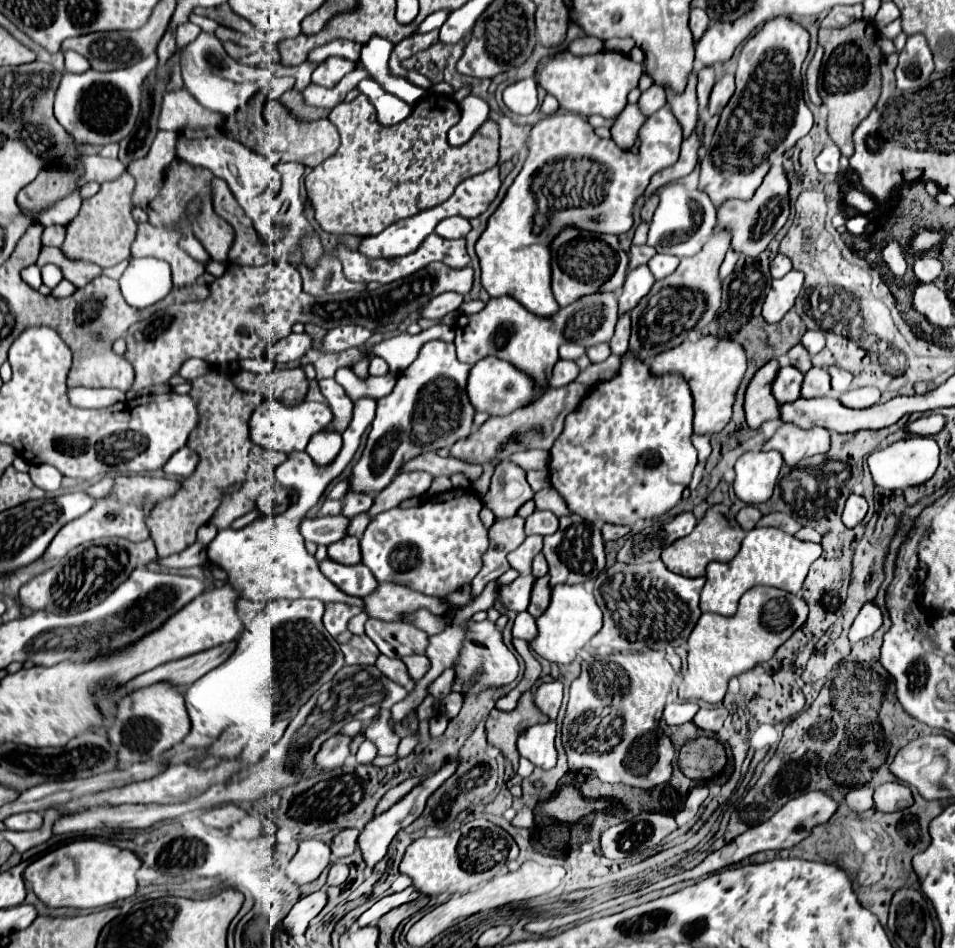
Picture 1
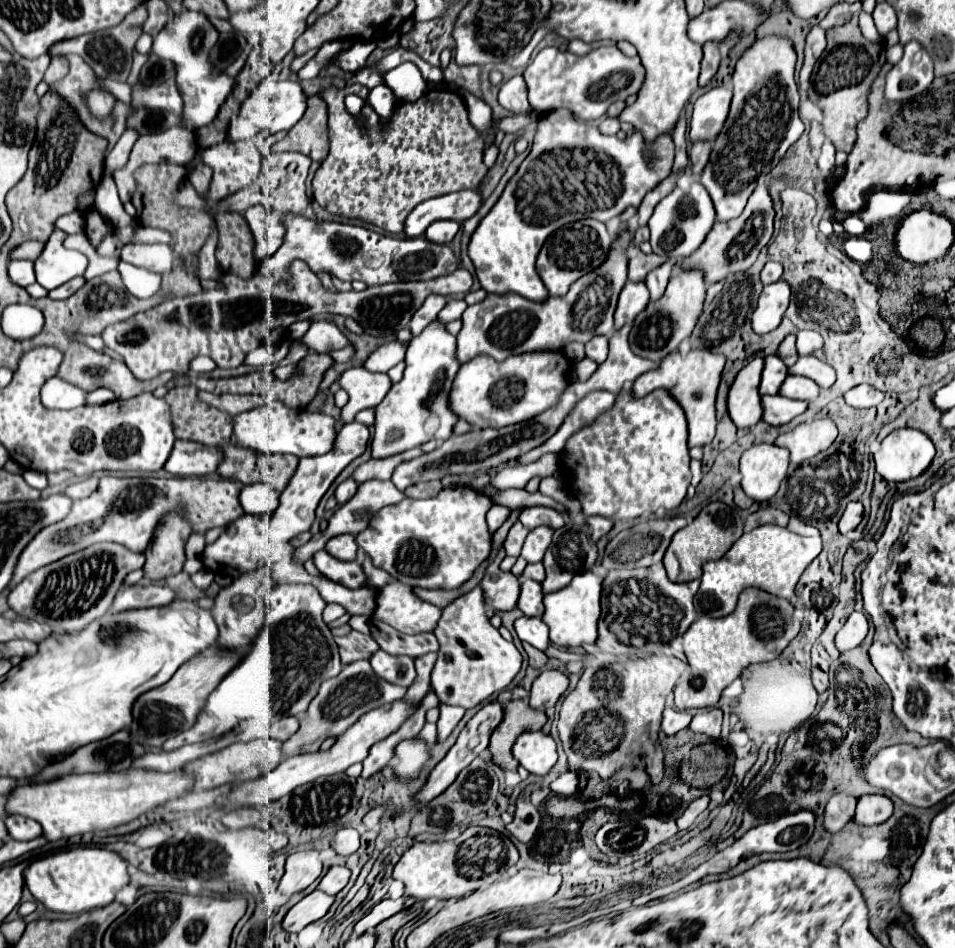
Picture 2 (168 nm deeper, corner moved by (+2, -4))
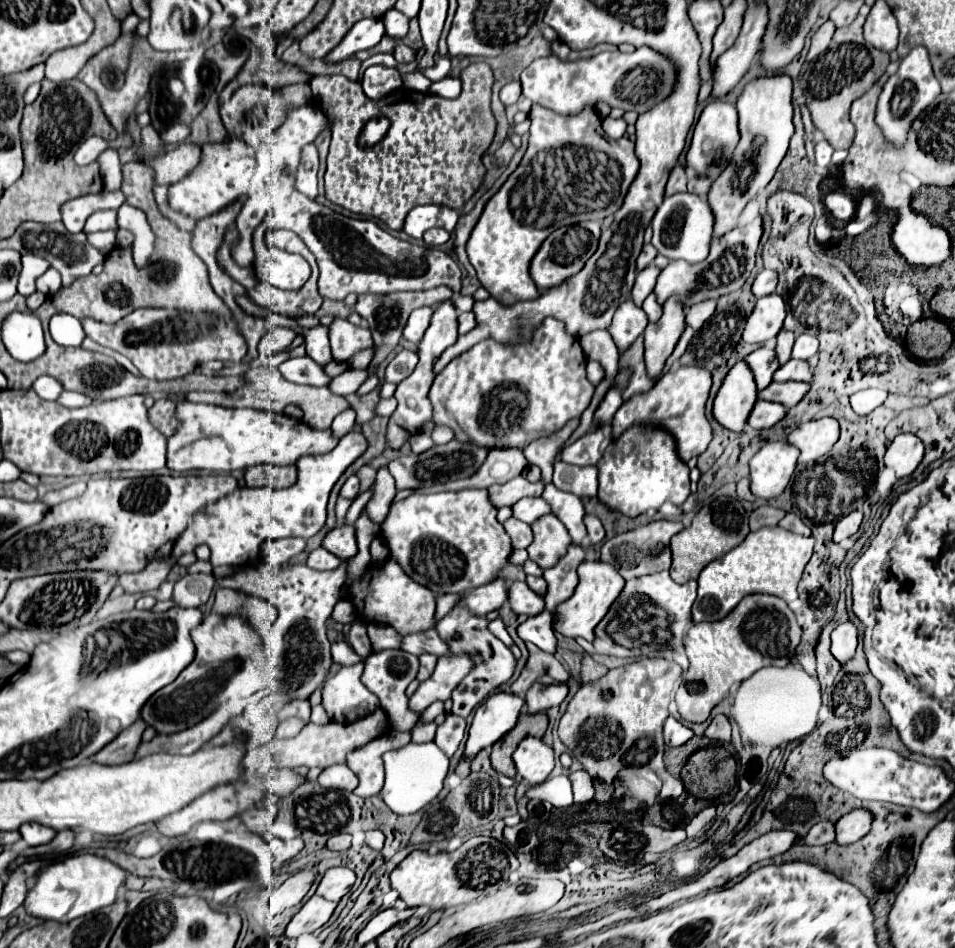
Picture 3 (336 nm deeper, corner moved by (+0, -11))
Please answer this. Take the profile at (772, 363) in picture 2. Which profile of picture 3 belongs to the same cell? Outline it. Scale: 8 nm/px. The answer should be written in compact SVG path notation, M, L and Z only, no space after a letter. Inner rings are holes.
M758 348L750 356L746 356L746 364L754 372L758 390L764 390L766 384L772 382L772 376L774 376L774 372L780 366L778 364L778 358L776 358L776 352L770 350L770 348Z

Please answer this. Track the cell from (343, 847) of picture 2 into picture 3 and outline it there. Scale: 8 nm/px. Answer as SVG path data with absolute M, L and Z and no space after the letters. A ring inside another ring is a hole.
M336 834L328 840L328 850L336 850L336 852L344 852L350 848L352 836L350 834Z

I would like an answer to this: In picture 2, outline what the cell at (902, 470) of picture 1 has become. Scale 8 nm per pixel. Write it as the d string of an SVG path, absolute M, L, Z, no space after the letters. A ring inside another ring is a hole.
M894 429L874 453L876 473L886 481L908 481L918 477L934 459L932 441L918 429Z

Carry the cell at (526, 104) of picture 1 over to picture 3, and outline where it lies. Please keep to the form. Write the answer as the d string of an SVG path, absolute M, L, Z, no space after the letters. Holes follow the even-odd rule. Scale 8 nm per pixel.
M508 82L508 84L500 90L500 100L502 100L502 104L504 104L504 106L514 104L514 102L520 98L520 92L522 92L520 82Z

